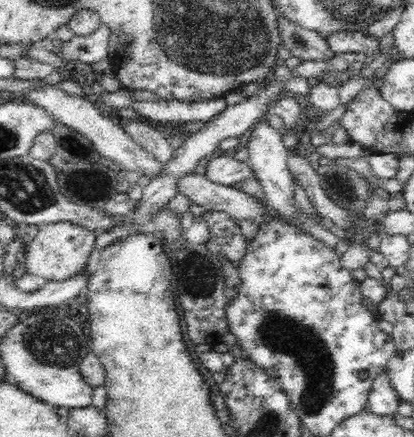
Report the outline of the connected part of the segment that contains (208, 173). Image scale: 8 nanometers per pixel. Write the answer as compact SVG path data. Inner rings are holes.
M218 153L210 157L204 171L205 176L210 181L218 185L241 189L254 196L254 198L262 200L264 206L266 206L266 214L272 214L272 217L276 217L275 211L271 209L271 205L265 199L264 190L260 182L255 178L252 168L247 163Z

